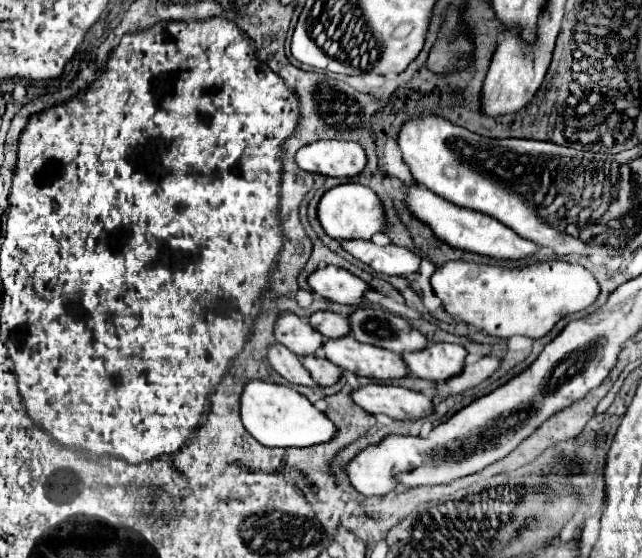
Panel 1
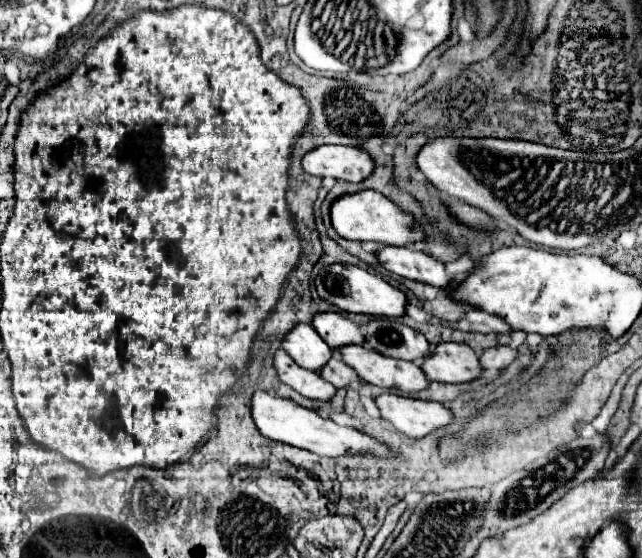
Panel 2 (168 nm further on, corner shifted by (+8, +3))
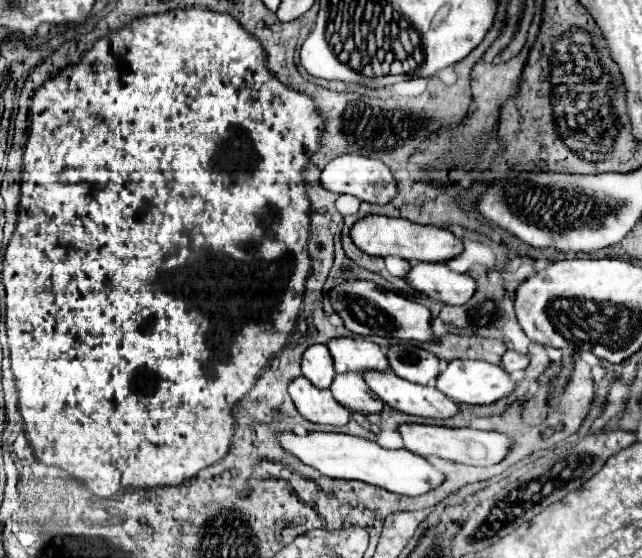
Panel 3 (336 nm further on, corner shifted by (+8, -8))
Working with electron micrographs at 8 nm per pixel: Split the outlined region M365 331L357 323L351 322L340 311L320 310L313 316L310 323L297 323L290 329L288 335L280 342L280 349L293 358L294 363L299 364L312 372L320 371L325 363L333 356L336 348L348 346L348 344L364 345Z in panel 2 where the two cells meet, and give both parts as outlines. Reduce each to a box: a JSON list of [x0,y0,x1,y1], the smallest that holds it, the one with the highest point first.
[[311,310,365,351],[280,323,334,372]]

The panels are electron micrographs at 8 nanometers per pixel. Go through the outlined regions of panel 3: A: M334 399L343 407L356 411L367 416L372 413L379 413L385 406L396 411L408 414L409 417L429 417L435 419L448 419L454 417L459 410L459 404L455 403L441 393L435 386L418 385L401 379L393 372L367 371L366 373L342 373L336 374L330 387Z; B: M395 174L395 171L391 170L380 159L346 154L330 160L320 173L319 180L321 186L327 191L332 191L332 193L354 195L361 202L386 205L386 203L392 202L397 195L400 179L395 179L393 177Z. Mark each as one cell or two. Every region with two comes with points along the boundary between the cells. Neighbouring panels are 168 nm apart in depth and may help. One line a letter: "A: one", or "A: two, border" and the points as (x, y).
A: two, border (362, 374), (363, 381), (386, 405)
B: one

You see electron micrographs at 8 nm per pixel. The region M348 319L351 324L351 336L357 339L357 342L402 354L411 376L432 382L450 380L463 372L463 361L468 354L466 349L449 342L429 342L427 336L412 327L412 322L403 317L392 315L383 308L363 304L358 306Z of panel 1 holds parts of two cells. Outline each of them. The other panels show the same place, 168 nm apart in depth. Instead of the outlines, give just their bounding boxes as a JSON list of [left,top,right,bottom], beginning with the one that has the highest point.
[[348,304,430,354],[402,342,467,381]]

